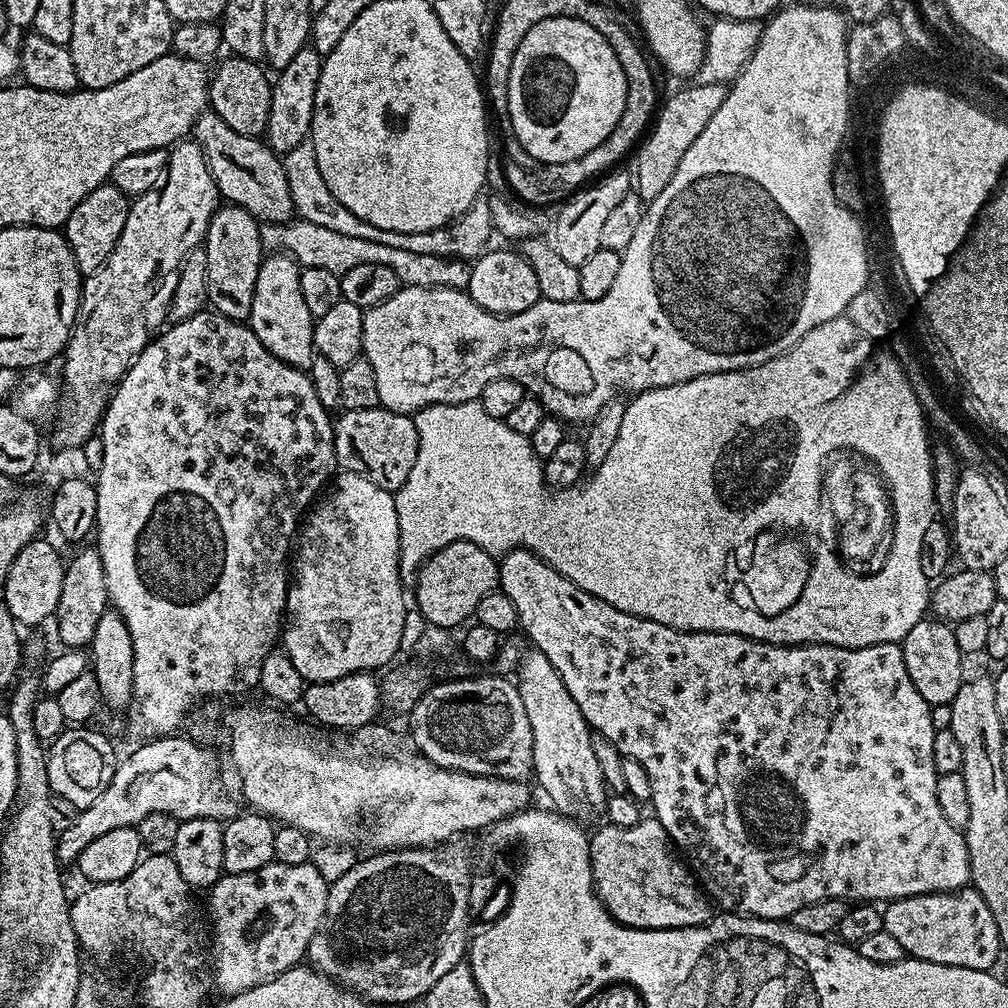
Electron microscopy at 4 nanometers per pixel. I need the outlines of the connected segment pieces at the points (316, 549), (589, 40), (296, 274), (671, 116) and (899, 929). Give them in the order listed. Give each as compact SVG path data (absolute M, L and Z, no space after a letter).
M341 471L327 485L326 491L309 507L306 515L303 517L302 523L299 525L298 531L294 537L294 555L290 560L290 576L291 584L288 589L288 606L286 615L282 621L282 647L284 651L290 654L290 662L294 662L294 666L298 670L298 674L302 674L305 682L330 682L334 678L342 678L346 674L354 674L355 672L372 672L380 668L383 664L391 665L392 659L396 656L396 651L400 648L400 643L404 640L404 588L405 581L400 578L400 539L398 538L398 510L396 509L396 497L393 493L386 491L382 486L374 486L374 482L370 482L370 478L362 478L362 474L354 474L353 472Z
M552 17L538 22L522 39L510 67L508 120L518 142L536 162L545 166L582 158L586 150L594 150L598 142L610 138L610 130L618 126L625 106L626 74L622 74L622 66L614 50L610 50L610 42L586 22Z
M284 254L265 257L260 263L254 288L254 301L248 319L252 332L279 361L306 370L309 369L315 355L315 348L312 345L313 323L314 317L302 297L299 265Z
M692 83L689 88L678 89L665 104L663 101L659 105L654 123L635 153L634 188L645 202L658 198L658 194L662 194L662 190L670 186L670 178L674 178L674 170L678 170L682 154L686 154L686 150L694 146L694 138L698 138L698 134L706 130L710 118L718 114L718 106L722 106L724 101L725 85Z
M971 886L956 892L931 892L898 898L885 903L882 911L884 932L901 944L905 957L987 972L995 969L996 959L1002 955L998 922L994 922L986 898Z

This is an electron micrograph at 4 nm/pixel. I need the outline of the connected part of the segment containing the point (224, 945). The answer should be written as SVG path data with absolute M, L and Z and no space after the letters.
M273 862L266 866L258 866L258 870L246 870L246 874L225 874L221 876L218 883L207 893L208 912L212 915L212 936L216 939L216 988L221 992L219 995L224 998L237 996L262 982L272 980L286 970L297 967L307 957L310 942L322 922L324 911L326 910L326 902L328 901L329 887L329 881L324 880L322 874L318 874L318 870L311 862L302 865L284 865Z

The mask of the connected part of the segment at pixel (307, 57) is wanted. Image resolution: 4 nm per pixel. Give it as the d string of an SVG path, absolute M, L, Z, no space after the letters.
M305 46L294 54L294 58L284 68L275 73L270 98L270 122L266 133L266 143L273 152L283 154L309 139L314 114L314 94L318 90L322 58L313 48Z

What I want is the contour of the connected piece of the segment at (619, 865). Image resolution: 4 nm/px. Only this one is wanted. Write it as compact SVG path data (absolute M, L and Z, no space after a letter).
M641 818L638 826L619 828L605 823L603 827L590 836L592 878L598 878L600 881L600 872L608 874L624 892L628 892L630 928L698 928L708 923L714 912L713 905L690 871L689 865L678 855L668 831L661 826L659 820Z

